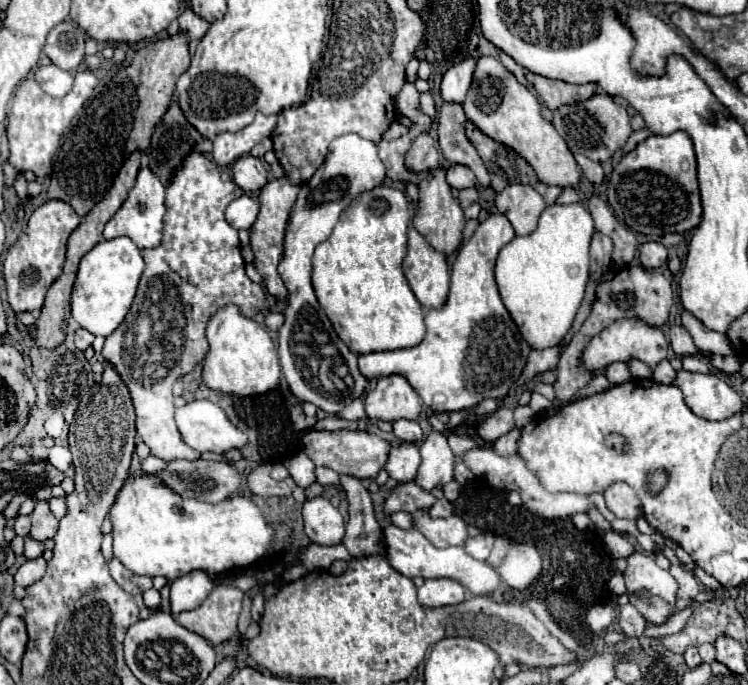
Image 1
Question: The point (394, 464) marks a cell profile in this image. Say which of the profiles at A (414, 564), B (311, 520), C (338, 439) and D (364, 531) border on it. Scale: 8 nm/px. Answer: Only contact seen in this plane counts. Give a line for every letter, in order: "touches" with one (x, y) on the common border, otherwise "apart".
A: apart
B: apart
C: touches (389, 454)
D: apart

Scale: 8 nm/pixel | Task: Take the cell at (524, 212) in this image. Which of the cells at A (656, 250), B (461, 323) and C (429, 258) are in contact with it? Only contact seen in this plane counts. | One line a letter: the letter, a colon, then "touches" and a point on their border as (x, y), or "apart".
A: apart
B: touches (508, 220)
C: apart

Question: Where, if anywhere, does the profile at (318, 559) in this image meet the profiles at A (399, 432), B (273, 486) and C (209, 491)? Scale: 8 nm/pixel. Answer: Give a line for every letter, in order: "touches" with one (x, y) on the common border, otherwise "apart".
A: apart
B: apart
C: apart

